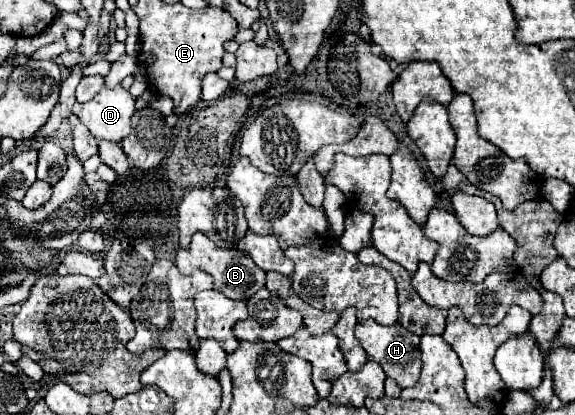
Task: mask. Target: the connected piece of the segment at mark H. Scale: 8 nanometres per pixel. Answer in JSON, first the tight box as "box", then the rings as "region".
{"box":[355,319,421,389],"region":[[[367,319],[363,323],[357,323],[355,327],[355,337],[359,339],[361,347],[365,349],[367,357],[375,363],[379,363],[383,367],[383,371],[387,373],[389,379],[393,379],[401,389],[405,387],[413,387],[419,379],[421,373],[421,349],[419,349],[419,335],[407,331],[405,327],[401,327],[399,323],[383,327],[379,323],[375,323],[373,319]]]}

